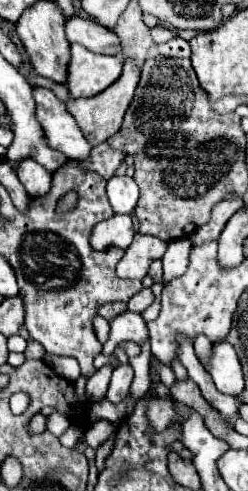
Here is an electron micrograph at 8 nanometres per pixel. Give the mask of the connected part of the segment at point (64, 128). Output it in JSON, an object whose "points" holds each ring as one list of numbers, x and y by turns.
{"points":[[34,87,34,99,36,99,36,117,44,129,48,145,52,149,62,151,68,159,84,161,90,155,92,145,78,129,66,105,60,99,56,99,56,95,50,89,44,87]]}

